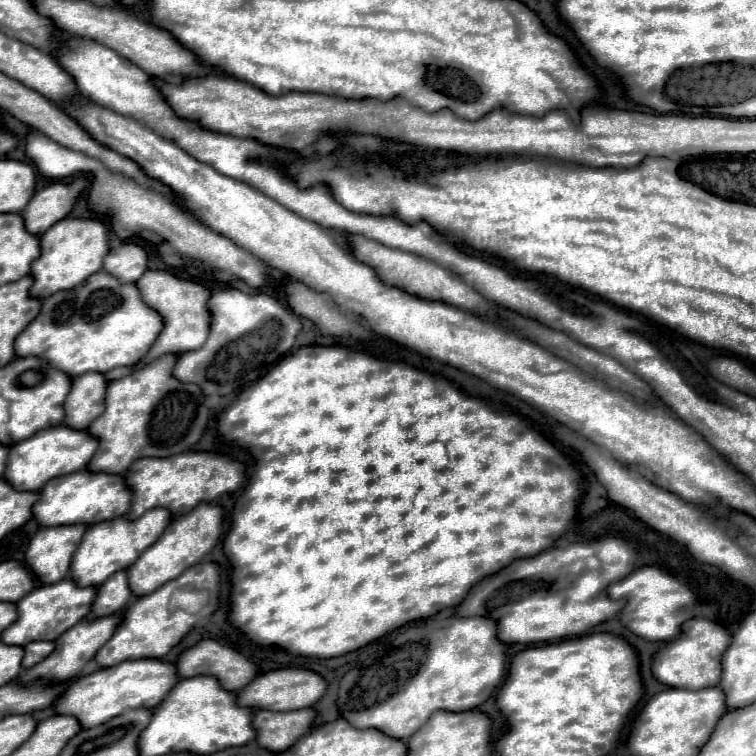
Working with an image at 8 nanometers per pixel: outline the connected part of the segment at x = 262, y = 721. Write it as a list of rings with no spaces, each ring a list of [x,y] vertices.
[[[313,709],[303,711],[255,711],[253,727],[257,731],[257,743],[271,753],[287,751],[299,737],[309,731],[311,721],[315,719]]]

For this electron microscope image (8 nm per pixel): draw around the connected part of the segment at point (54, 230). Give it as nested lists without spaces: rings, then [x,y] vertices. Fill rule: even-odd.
[[[63,219],[39,237],[39,245],[41,255],[31,263],[33,285],[29,295],[35,299],[45,299],[53,293],[77,287],[83,279],[99,271],[103,265],[103,255],[109,251],[107,227],[97,219]]]

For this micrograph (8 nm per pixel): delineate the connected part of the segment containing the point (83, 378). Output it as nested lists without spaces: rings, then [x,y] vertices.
[[[79,375],[79,379],[71,381],[71,391],[63,403],[65,419],[63,425],[71,429],[87,429],[89,423],[103,411],[103,387],[107,387],[107,379],[103,375]]]

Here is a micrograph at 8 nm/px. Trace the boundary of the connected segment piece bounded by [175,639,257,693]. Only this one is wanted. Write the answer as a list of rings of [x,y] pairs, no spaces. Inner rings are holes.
[[[205,639],[185,649],[177,657],[175,673],[179,679],[211,675],[221,683],[223,689],[235,693],[241,691],[255,677],[257,671],[255,665],[239,651],[225,647],[213,639]]]

